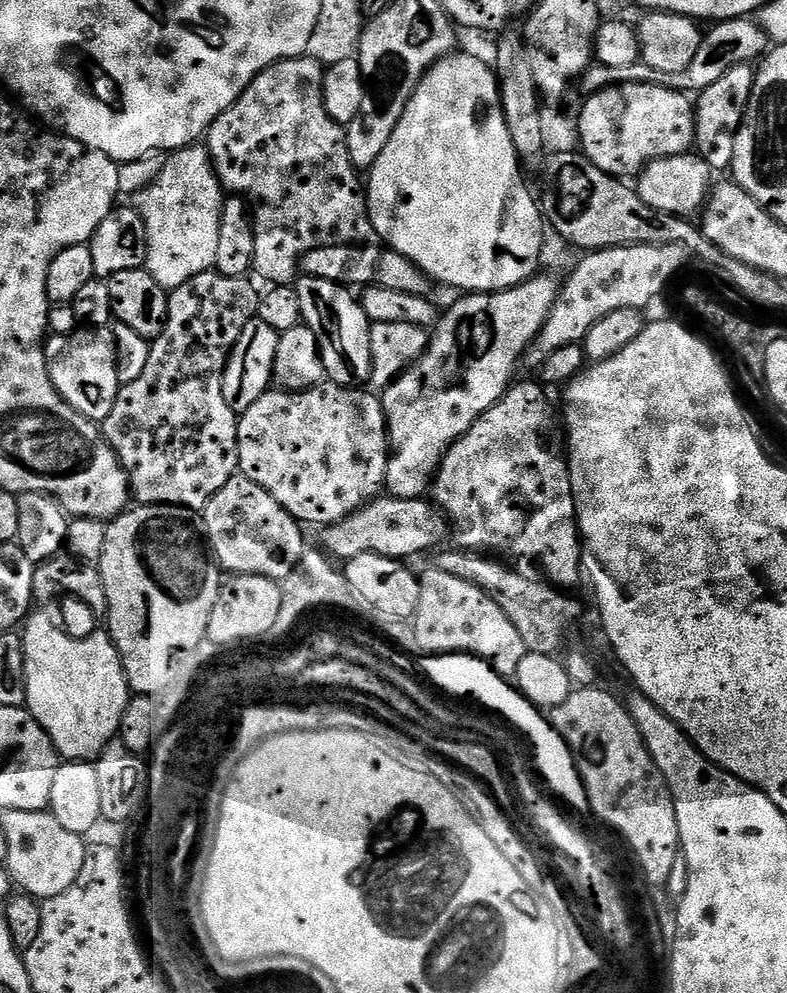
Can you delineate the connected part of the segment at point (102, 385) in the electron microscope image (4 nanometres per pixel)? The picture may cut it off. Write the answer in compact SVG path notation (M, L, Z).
M90 328L71 332L69 336L52 336L45 343L44 357L48 363L48 373L62 398L71 408L78 410L87 420L103 422L114 410L114 402L120 393L118 366L116 365L116 339L108 328Z

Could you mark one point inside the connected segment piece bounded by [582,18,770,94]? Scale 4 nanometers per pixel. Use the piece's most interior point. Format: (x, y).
(729, 43)

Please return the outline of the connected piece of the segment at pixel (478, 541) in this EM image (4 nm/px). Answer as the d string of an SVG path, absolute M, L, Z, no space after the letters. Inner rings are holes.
M513 383L508 391L504 393L504 397L490 410L486 410L486 414L482 414L482 418L478 418L478 422L474 422L474 426L470 426L468 433L454 442L454 446L450 446L450 450L440 464L439 471L436 472L434 481L434 496L436 492L436 497L434 497L434 503L454 525L454 540L456 536L457 542L460 543L457 545L461 549L471 550L479 554L499 554L504 558L513 556L516 559L516 564L514 563L515 571L522 572L526 576L539 578L541 581L547 582L549 585L561 590L572 590L568 588L574 587L580 580L582 537L580 535L580 526L576 522L576 503L574 502L572 483L568 473L566 436L562 431L562 424L558 419L557 409L556 412L552 409L552 404L548 401L547 394L543 392L545 389L539 383L536 384Z

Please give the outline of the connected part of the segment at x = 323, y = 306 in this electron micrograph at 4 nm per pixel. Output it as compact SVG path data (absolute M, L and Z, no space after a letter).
M301 275L294 287L302 302L303 323L318 338L320 357L324 363L327 379L344 388L364 386L372 378L370 358L370 322L362 310L359 299L351 296L349 289L342 284L326 282L322 278Z

